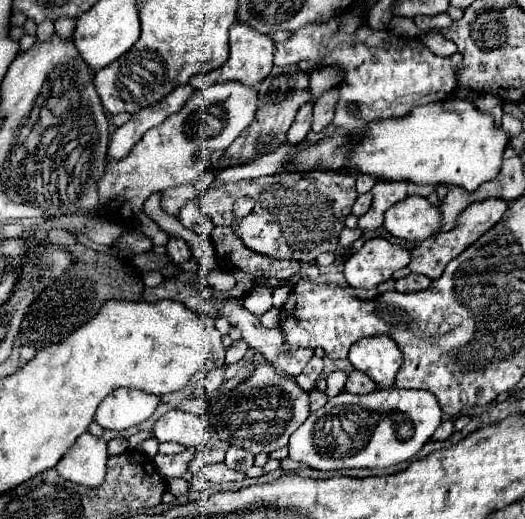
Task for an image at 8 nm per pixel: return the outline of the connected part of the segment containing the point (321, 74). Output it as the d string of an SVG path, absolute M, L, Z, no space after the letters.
M332 65L332 69L324 69L318 67L316 71L310 73L310 93L312 97L320 97L322 93L326 93L328 89L332 89L334 85L338 85L342 79L342 71L338 65Z

